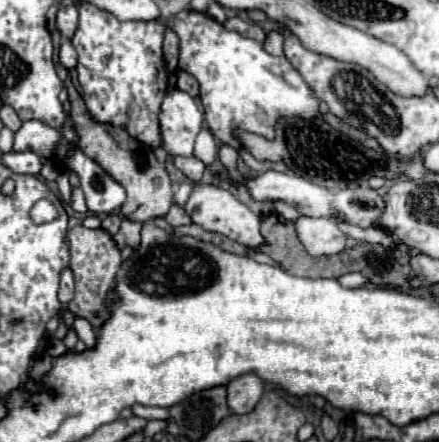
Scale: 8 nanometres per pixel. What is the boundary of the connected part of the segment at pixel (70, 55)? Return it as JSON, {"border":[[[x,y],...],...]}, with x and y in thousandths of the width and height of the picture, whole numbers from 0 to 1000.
{"border":[[[144,90],[139,113],[134,113],[134,140],[139,140],[153,158],[162,158],[162,154],[175,149],[175,118],[171,118],[162,90]]]}

